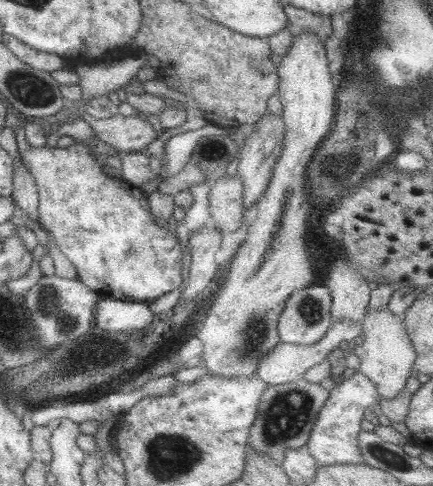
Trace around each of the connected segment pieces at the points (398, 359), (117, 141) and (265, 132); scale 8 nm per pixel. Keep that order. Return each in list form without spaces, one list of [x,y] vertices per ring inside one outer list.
[[[388,306],[380,310],[370,310],[362,320],[362,336],[355,347],[354,354],[360,359],[358,371],[378,388],[381,398],[392,400],[400,390],[405,390],[406,380],[410,378],[417,352],[405,330],[404,319],[394,316]]]
[[[85,112],[80,119],[92,127],[94,135],[121,154],[146,151],[148,144],[159,136],[147,120],[138,116],[122,116],[117,113],[106,119],[98,119]]]
[[[304,32],[304,34],[294,35],[295,42],[290,47],[290,51],[283,56],[283,60],[278,68],[278,77],[280,78],[279,83],[279,97],[283,107],[283,117],[276,117],[275,115],[264,116],[258,123],[255,123],[255,130],[245,138],[245,143],[242,151],[240,151],[240,162],[238,163],[237,176],[242,182],[242,187],[244,190],[243,199],[244,207],[250,208],[252,204],[257,203],[258,214],[256,215],[256,220],[248,225],[247,237],[241,242],[235,255],[230,259],[227,264],[229,272],[226,273],[224,280],[220,282],[220,287],[216,291],[214,298],[212,299],[212,304],[208,306],[206,321],[199,325],[200,332],[198,332],[197,337],[203,343],[202,346],[202,366],[208,369],[209,374],[216,374],[216,376],[222,376],[224,378],[240,378],[240,377],[250,377],[252,374],[256,375],[256,366],[260,364],[260,360],[264,358],[264,354],[268,354],[276,344],[281,342],[278,333],[278,320],[280,320],[280,314],[286,306],[286,300],[290,298],[290,294],[294,290],[308,288],[308,286],[314,285],[314,280],[316,280],[316,272],[312,269],[312,260],[310,260],[308,250],[306,249],[306,214],[309,210],[309,194],[306,194],[307,182],[305,177],[306,164],[310,162],[310,158],[315,154],[317,149],[322,145],[322,142],[326,140],[332,131],[334,120],[337,112],[337,102],[336,96],[338,88],[334,87],[332,84],[332,75],[329,70],[329,62],[327,51],[325,50],[324,44],[320,41],[320,38],[316,34],[310,34],[310,32]]]

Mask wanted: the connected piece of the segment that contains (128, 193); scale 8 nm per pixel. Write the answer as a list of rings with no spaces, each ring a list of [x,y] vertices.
[[[20,119],[20,128],[14,131],[16,135],[17,144],[19,146],[19,152],[28,168],[28,172],[32,174],[34,183],[36,184],[39,195],[39,220],[42,224],[42,228],[46,230],[46,234],[50,234],[52,242],[60,249],[60,252],[66,256],[70,262],[75,266],[77,270],[77,277],[86,286],[89,286],[92,290],[100,292],[104,297],[110,297],[121,301],[132,302],[152,302],[160,296],[164,296],[167,292],[172,292],[175,288],[178,288],[182,284],[182,248],[180,247],[180,241],[176,239],[176,235],[170,235],[170,231],[166,227],[156,225],[155,216],[150,213],[150,205],[148,205],[149,196],[146,196],[142,192],[140,187],[132,187],[128,182],[122,179],[111,178],[102,171],[102,164],[100,164],[96,158],[96,154],[83,142],[74,142],[66,148],[46,147],[46,145],[34,148],[27,143],[25,137],[24,122]]]

